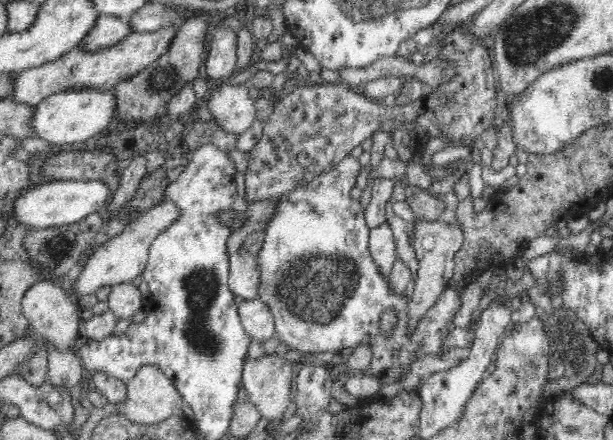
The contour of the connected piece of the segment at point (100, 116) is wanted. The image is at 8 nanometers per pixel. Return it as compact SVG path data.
M79 91L60 92L48 96L34 107L34 114L30 120L30 127L36 133L36 137L47 140L53 146L78 146L94 142L104 129L114 119L116 97L110 91Z

